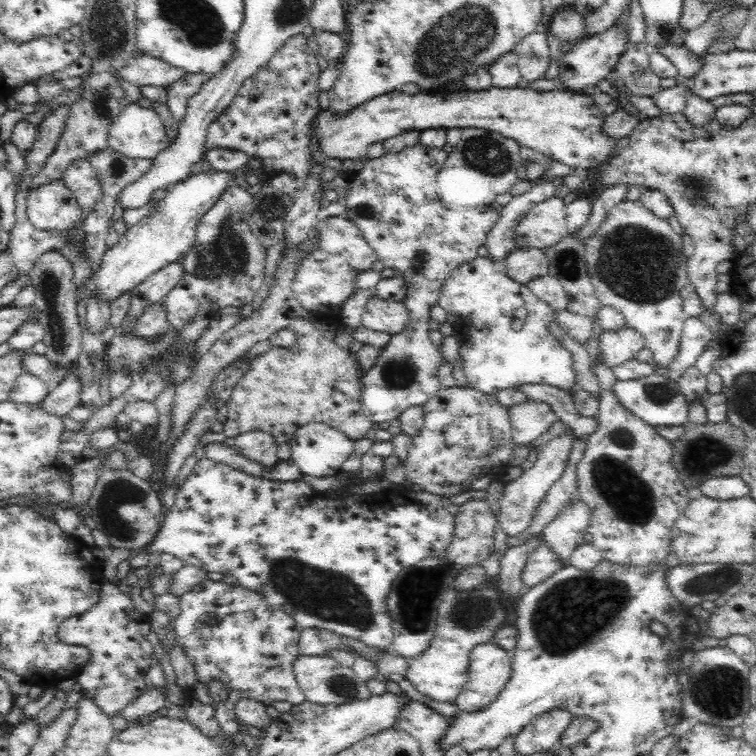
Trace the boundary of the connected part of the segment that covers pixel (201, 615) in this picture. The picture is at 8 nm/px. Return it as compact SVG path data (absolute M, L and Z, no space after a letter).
M202 579L190 592L179 598L180 612L171 621L171 646L178 646L190 662L196 682L184 688L185 698L209 704L204 684L218 677L230 685L226 702L216 706L215 719L230 740L242 732L234 706L238 700L255 700L271 706L287 700L294 705L305 701L305 694L297 685L292 663L300 655L298 642L303 629L283 609L270 607L258 592L239 584Z

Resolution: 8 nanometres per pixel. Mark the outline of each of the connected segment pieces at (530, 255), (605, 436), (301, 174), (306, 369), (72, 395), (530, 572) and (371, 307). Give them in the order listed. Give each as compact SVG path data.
M540 248L515 249L504 259L506 273L525 286L538 276L549 274L549 261Z
M598 318L594 319L595 322L593 326L595 326L595 335L592 336L592 340L588 340L586 342L586 350L590 353L590 361L592 361L592 368L596 373L596 377L601 385L602 395L601 400L599 401L599 411L597 412L598 417L598 428L596 432L593 432L591 435L588 435L586 439L586 449L582 459L579 460L576 467L576 482L577 482L577 495L579 496L579 500L581 500L589 510L591 517L589 518L587 533L592 535L592 539L594 541L591 545L601 552L601 558L612 564L622 564L624 566L632 566L634 568L638 568L640 566L665 566L666 558L668 558L669 554L672 554L671 549L671 529L676 522L676 519L684 512L684 509L687 507L689 497L688 492L684 490L683 484L680 482L680 479L677 477L676 471L672 468L671 465L671 444L668 440L664 440L662 436L660 436L652 426L642 422L642 420L636 418L634 415L630 414L625 408L618 405L616 403L616 397L612 395L612 384L614 384L615 374L609 368L606 368L599 360L597 360L597 340L602 332L600 327L598 327Z
M304 35L292 36L272 59L264 65L254 76L247 78L236 93L234 100L220 113L216 120L208 126L206 149L208 147L228 147L233 151L242 151L250 158L259 160L268 170L291 174L300 185L312 174L310 159L309 124L314 115L321 109L318 94L322 90L318 87L318 76L321 73L317 65L317 56L308 47Z
M306 319L292 320L287 327L294 333L295 341L280 352L270 347L249 362L246 372L232 388L230 400L226 402L227 419L223 423L226 437L246 431L262 431L271 434L277 444L290 442L294 433L305 424L321 422L345 434L352 440L360 440L372 428L373 422L361 409L361 371L355 354L341 347L339 343L324 337L324 327L314 326Z
M72 370L64 380L49 388L39 407L50 416L62 418L80 402L80 381Z
M541 540L540 545L530 554L528 562L524 565L521 579L526 589L532 588L544 582L560 568L555 554L552 554L552 551Z
M377 295L368 298L361 324L369 330L394 334L408 322L408 310L401 302L387 301Z

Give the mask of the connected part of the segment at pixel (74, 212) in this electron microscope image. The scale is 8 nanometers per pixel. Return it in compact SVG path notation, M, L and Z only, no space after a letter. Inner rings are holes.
M61 181L43 184L28 190L25 195L27 219L34 228L41 231L60 230L63 240L69 239L74 232L75 224L80 221L80 209L72 193Z

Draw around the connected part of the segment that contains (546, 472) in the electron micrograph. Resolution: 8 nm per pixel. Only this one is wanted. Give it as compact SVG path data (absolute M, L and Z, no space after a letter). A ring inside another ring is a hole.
M571 428L569 430L569 433L552 438L543 446L538 460L532 468L525 470L521 477L505 484L497 518L499 519L498 527L502 529L508 539L518 539L525 531L528 531L532 520L534 520L536 508L542 504L544 496L548 494L550 488L564 472L567 466L568 452L571 449L571 440L574 438Z

